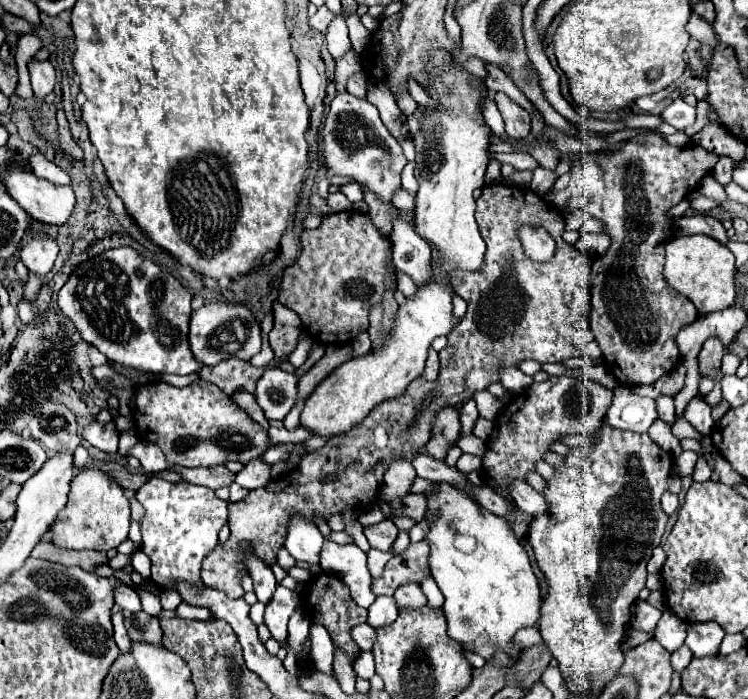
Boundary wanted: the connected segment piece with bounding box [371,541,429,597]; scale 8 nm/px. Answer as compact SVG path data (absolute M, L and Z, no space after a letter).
M419 541L419 543L409 545L401 555L393 557L385 565L383 575L379 579L371 581L371 591L377 597L379 595L393 595L401 583L407 583L407 581L419 583L427 575L429 575L427 543Z

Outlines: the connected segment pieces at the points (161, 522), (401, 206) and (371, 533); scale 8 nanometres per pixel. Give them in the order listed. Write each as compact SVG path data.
M151 477L137 491L137 499L145 509L141 519L141 549L151 559L153 583L161 589L177 591L177 583L185 581L203 589L201 563L215 549L217 535L227 523L227 501L217 499L213 489L191 485L187 481L169 483L161 477Z
M399 189L399 193L395 193L395 207L397 207L399 211L411 213L413 207L415 207L415 195L407 193L405 189Z
M385 519L373 527L365 527L365 537L367 537L369 545L379 551L389 551L397 539L397 533L399 531L397 531L395 523L389 519Z

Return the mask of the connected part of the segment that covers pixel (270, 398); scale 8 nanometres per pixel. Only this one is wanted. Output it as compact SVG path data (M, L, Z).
M269 369L257 381L257 403L269 419L285 419L291 407L297 403L299 377L281 369Z

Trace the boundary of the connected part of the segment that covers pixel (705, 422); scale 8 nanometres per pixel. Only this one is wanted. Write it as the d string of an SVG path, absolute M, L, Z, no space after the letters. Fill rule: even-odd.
M699 395L693 397L693 399L687 403L683 417L685 417L699 433L703 433L703 435L709 435L711 429L715 427L715 421L713 421L713 417L711 417L711 407L709 407L709 405L703 401L703 397L699 397Z

